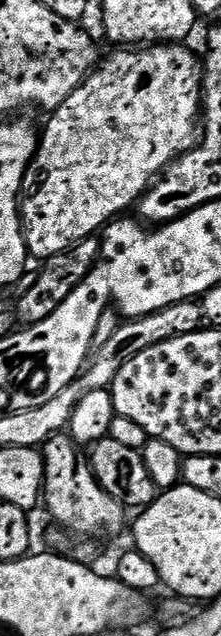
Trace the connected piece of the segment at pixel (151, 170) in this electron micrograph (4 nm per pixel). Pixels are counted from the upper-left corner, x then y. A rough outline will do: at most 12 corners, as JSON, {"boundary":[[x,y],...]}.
{"boundary":[[115,49],[50,112],[23,178],[44,261],[190,151],[204,68]]}

